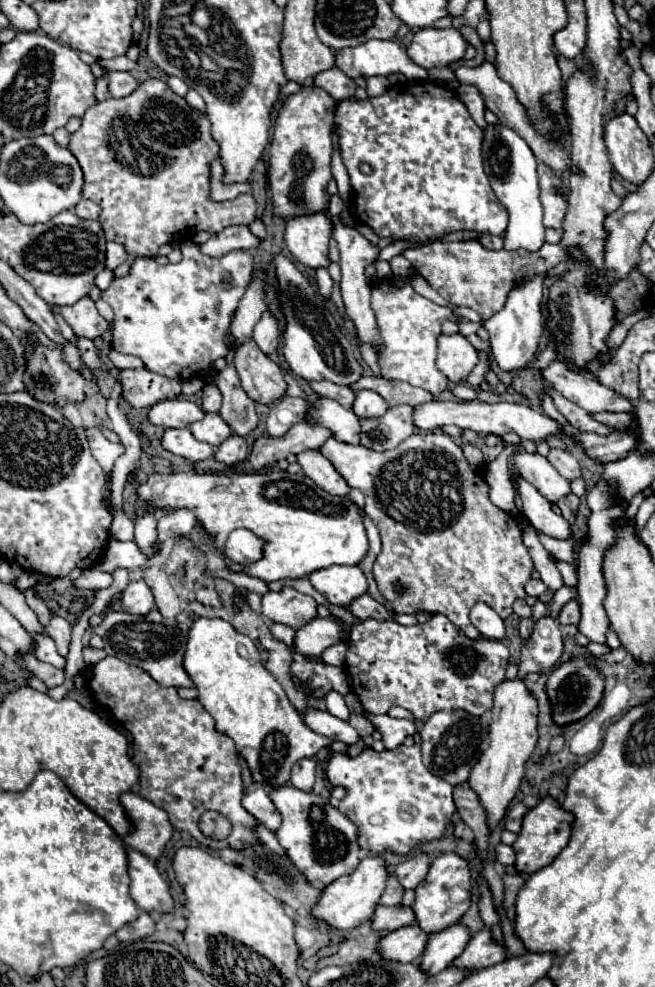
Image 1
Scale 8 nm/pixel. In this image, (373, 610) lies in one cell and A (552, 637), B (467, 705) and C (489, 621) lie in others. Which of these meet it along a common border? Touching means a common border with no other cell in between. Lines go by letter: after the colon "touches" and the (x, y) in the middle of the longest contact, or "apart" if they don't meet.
A: apart
B: touches (376, 619)
C: apart

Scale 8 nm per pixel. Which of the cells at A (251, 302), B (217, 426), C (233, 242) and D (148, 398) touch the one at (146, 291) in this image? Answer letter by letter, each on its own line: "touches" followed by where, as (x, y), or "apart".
A: touches (240, 301)
B: apart
C: touches (221, 256)
D: touches (161, 374)

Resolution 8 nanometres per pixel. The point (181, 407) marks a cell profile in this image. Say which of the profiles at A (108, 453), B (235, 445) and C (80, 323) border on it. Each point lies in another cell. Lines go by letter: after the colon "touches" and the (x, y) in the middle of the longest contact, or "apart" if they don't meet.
A: apart
B: apart
C: apart

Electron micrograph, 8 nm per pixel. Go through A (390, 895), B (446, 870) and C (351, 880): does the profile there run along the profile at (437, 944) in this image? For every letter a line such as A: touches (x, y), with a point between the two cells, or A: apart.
A: apart
B: touches (444, 929)
C: apart

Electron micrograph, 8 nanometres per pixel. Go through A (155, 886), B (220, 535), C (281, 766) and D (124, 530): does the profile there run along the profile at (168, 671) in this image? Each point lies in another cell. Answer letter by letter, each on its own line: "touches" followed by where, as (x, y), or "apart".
A: apart
B: apart
C: touches (184, 667)
D: apart

